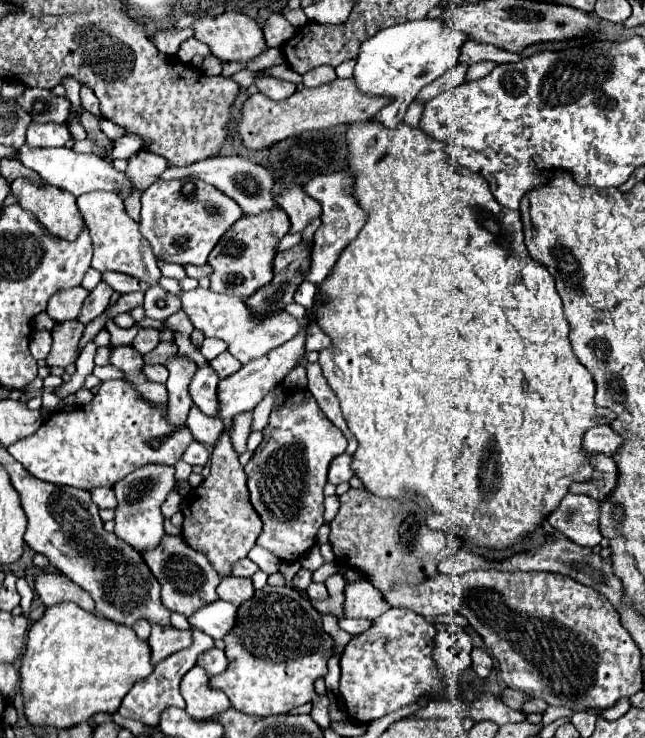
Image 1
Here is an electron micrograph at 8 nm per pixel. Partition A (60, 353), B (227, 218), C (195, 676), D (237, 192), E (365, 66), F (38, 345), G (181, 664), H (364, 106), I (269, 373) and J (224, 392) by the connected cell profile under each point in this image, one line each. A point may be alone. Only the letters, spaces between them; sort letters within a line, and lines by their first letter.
A
B
C
D
E
F
G
H
I J

